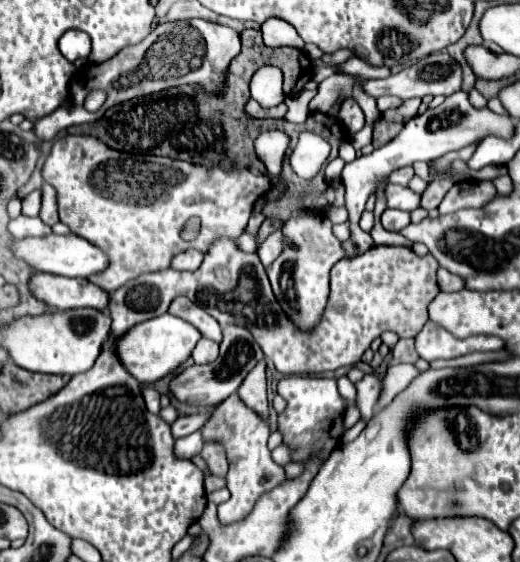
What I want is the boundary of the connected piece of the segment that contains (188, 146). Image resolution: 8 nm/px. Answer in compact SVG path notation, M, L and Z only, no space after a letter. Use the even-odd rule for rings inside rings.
M243 30L241 32L241 44L243 44L243 48L241 48L241 52L231 60L231 64L229 64L229 70L227 70L227 74L225 74L225 80L223 80L223 90L221 90L221 94L207 94L201 86L177 86L177 88L171 88L171 90L165 90L165 92L155 92L155 94L149 94L149 96L143 96L143 98L133 98L133 100L129 100L129 102L125 102L125 104L119 104L119 106L113 106L113 108L109 108L107 112L105 112L105 116L101 118L101 120L97 120L97 122L93 122L93 124L85 124L85 126L73 126L73 128L69 128L67 132L69 134L87 134L87 136L93 136L93 138L97 138L97 140L101 140L103 144L107 144L109 148L113 148L113 150L119 150L119 152L141 152L141 154L157 154L157 156L169 156L169 158L177 158L177 160L191 160L191 162L199 162L199 164L221 164L221 168L233 168L233 166L239 167L248 167L249 169L254 169L262 173L266 173L269 177L278 177L271 176L266 170L263 171L264 164L261 160L259 160L259 156L255 154L255 140L257 140L257 136L261 134L261 132L265 132L265 130L281 130L281 132L285 132L287 136L290 137L290 147L288 148L288 153L292 152L295 144L297 144L297 134L299 134L299 130L319 130L319 132L323 132L323 138L329 142L331 145L330 155L327 159L327 162L330 162L338 157L339 151L339 140L345 136L343 132L341 132L341 126L339 126L339 120L337 118L327 118L325 116L325 124L319 120L319 118L315 118L315 116L311 116L305 124L291 124L291 122L287 122L287 120L267 120L267 124L259 124L259 120L251 120L247 114L243 114L243 106L245 106L245 102L249 100L249 80L251 80L251 76L261 68L261 64L263 66L279 66L281 68L281 72L283 72L283 78L285 78L285 82L283 82L283 92L297 92L297 90L303 90L305 84L311 79L311 75L313 75L313 68L311 61L306 57L306 62L301 62L301 50L297 50L297 48L289 48L289 46L283 46L283 48L269 48L269 46L265 46L263 44L263 38L261 38L261 32L259 30Z

